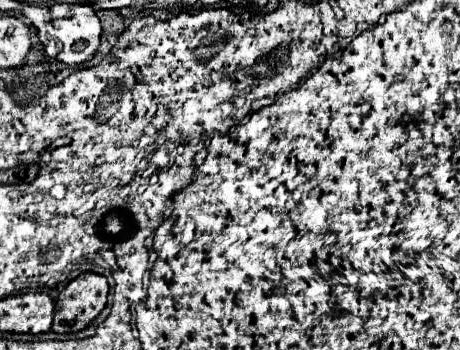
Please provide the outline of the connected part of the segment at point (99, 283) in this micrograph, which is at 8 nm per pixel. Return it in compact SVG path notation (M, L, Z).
M85 272L71 280L55 302L53 332L77 332L83 330L107 302L107 280L101 274Z

